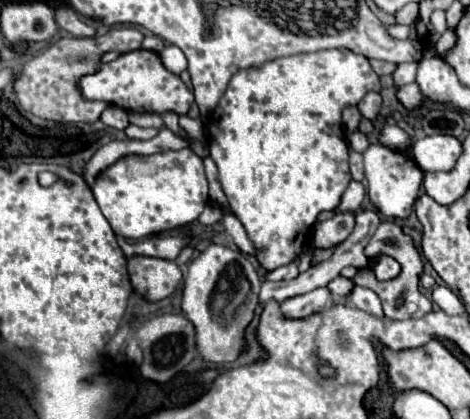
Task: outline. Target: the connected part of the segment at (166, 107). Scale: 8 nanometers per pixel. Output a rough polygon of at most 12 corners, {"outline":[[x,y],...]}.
{"outline":[[153,50],[81,76],[85,100],[187,114],[191,90]]}

